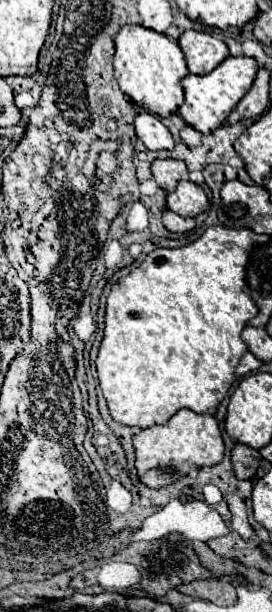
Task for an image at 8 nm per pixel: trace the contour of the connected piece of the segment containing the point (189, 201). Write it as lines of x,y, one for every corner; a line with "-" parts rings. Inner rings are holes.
180,181
178,187
168,193
168,209
182,217
196,217
208,207
204,189
192,181

